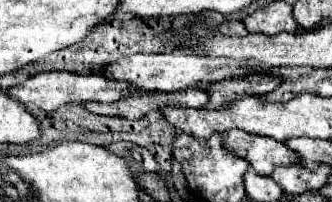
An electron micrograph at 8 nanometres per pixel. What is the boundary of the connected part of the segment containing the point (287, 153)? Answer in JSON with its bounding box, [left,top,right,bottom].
[223,129,297,175]

